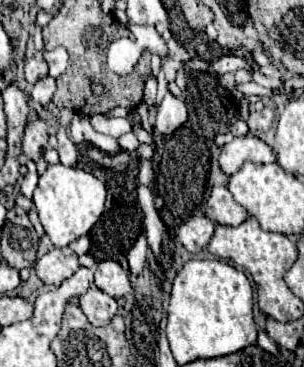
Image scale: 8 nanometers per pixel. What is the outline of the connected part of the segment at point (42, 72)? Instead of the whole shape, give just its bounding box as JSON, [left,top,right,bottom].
[25,54,49,84]

